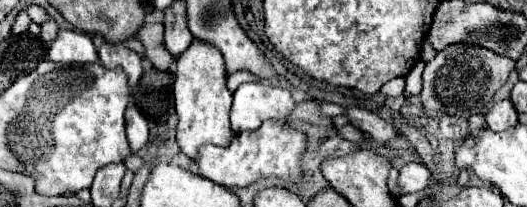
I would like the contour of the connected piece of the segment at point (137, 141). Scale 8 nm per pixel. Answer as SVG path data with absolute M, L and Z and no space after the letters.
M127 107L125 111L125 123L127 123L127 139L133 153L143 149L149 141L149 125L145 117L137 111L137 107Z

